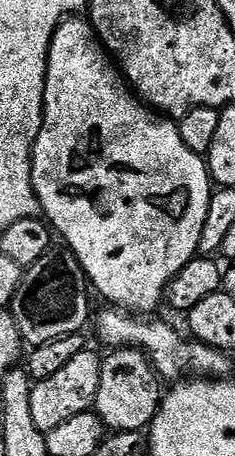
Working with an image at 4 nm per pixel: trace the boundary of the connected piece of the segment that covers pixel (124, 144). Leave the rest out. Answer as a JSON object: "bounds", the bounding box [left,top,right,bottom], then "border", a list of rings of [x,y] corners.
{"bounds":[32,18,214,314],"border":[[[69,18],[56,27],[52,45],[48,51],[48,77],[46,78],[46,94],[44,95],[44,121],[38,134],[36,144],[32,148],[32,185],[36,197],[40,199],[41,213],[47,223],[57,233],[64,235],[67,247],[80,259],[84,273],[88,276],[89,285],[96,288],[108,299],[109,305],[133,314],[152,314],[165,299],[168,285],[171,284],[191,260],[197,259],[200,252],[202,226],[206,222],[206,210],[210,210],[210,198],[214,191],[212,177],[208,174],[205,157],[199,152],[190,150],[182,142],[179,127],[171,119],[145,104],[135,91],[126,83],[119,67],[107,48],[100,43],[96,29],[84,18]]]}

